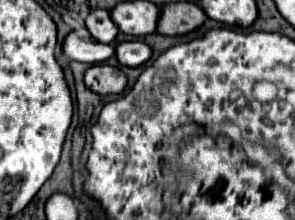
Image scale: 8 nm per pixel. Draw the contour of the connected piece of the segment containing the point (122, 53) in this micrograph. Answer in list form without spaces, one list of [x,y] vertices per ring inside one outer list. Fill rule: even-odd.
[[[124,41],[116,45],[116,59],[120,65],[126,65],[126,67],[138,67],[146,63],[150,55],[152,55],[152,49],[140,41]]]

